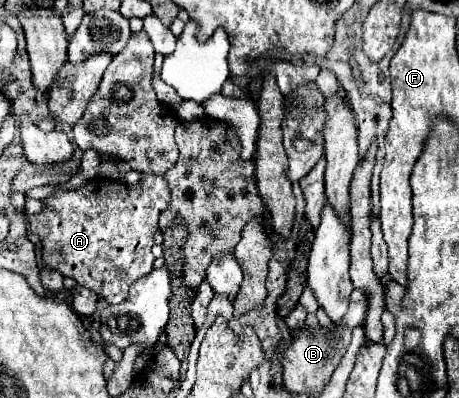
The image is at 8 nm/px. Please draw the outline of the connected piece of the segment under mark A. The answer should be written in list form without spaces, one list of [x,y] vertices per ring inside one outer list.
[[[142,172],[136,184],[120,184],[114,180],[92,178],[76,190],[58,188],[42,202],[44,202],[44,210],[28,216],[28,224],[30,224],[28,230],[38,234],[42,242],[42,260],[50,268],[58,270],[64,278],[72,278],[80,286],[94,290],[108,304],[120,304],[128,296],[130,284],[152,270],[154,234],[160,232],[158,218],[168,208],[170,202],[170,186],[164,176]]]

